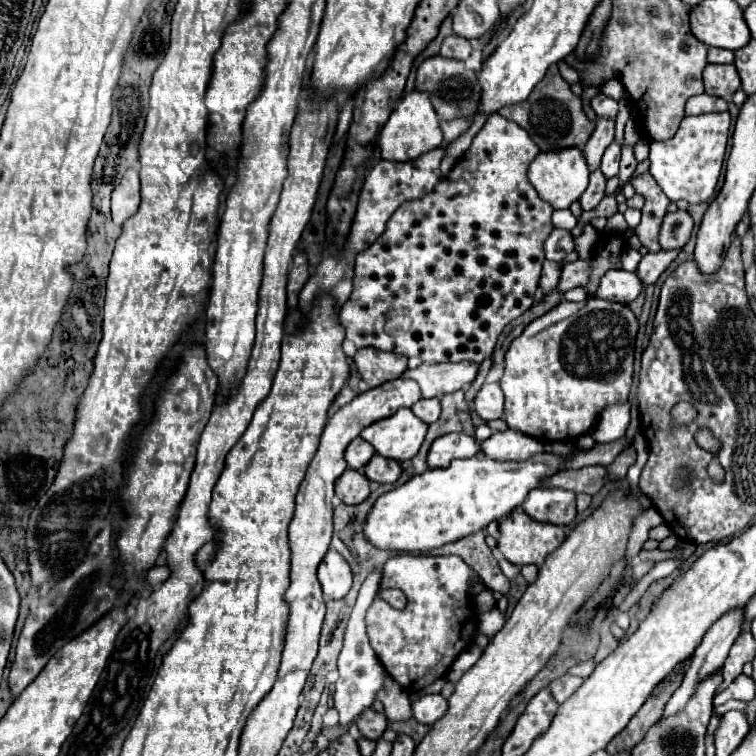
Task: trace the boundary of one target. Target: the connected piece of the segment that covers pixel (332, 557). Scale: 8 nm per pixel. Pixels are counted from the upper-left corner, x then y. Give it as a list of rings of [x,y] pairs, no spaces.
[[[328,550],[322,564],[318,566],[318,580],[326,598],[340,600],[352,588],[352,570],[336,550]]]

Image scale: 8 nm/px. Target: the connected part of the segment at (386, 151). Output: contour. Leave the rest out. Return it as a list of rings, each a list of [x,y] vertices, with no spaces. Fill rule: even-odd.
[[[412,90],[406,94],[394,112],[390,114],[388,122],[384,124],[380,132],[380,150],[384,160],[392,162],[408,162],[418,158],[420,154],[426,154],[442,144],[442,130],[440,130],[440,118],[430,102],[430,96],[420,90]]]

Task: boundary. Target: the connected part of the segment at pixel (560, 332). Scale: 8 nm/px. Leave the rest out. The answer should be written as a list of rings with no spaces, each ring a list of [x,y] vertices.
[[[594,296],[582,302],[560,302],[544,316],[532,320],[506,350],[500,388],[504,392],[504,418],[508,428],[538,438],[540,442],[566,442],[588,434],[606,406],[628,400],[634,372],[636,332],[638,318],[630,306]]]

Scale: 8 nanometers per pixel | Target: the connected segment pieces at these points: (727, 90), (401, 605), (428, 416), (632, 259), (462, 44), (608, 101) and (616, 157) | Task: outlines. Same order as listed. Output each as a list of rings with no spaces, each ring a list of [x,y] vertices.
[[[708,64],[704,70],[706,92],[720,96],[724,100],[732,100],[732,94],[740,88],[738,70],[734,64]]]
[[[384,590],[382,592],[382,598],[388,600],[390,605],[396,609],[404,609],[407,604],[407,599],[400,590]]]
[[[424,398],[424,400],[420,400],[420,402],[416,402],[416,404],[412,406],[412,412],[414,412],[420,420],[424,420],[426,424],[432,424],[432,422],[436,422],[438,416],[440,416],[440,400],[438,400],[438,398]]]
[[[626,246],[624,250],[622,250],[622,256],[620,256],[620,262],[622,262],[622,270],[628,270],[628,272],[634,272],[636,270],[636,266],[638,266],[638,262],[640,262],[640,252],[638,250],[634,250],[634,248],[630,248],[630,246]]]
[[[456,34],[452,36],[446,36],[444,42],[442,42],[442,48],[440,48],[440,56],[444,58],[454,58],[454,60],[466,60],[472,52],[472,46],[466,38],[460,38]]]
[[[598,94],[594,100],[592,100],[592,108],[598,116],[606,116],[606,112],[610,112],[610,116],[616,116],[618,112],[618,104],[614,98],[610,96],[604,96],[604,94]]]
[[[612,142],[604,156],[602,156],[602,164],[600,164],[600,170],[604,172],[606,178],[612,178],[618,174],[618,164],[620,164],[620,144],[618,142]]]

